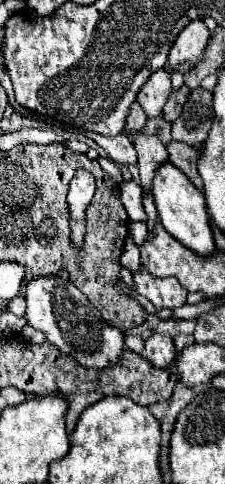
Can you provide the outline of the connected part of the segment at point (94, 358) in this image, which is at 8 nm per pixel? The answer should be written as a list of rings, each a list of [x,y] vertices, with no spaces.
[[[68,273],[48,275],[30,279],[26,285],[26,323],[38,331],[44,331],[48,341],[54,343],[62,353],[72,355],[84,367],[106,367],[110,361],[118,361],[124,349],[124,335],[110,327],[98,313],[96,307],[74,287]]]

